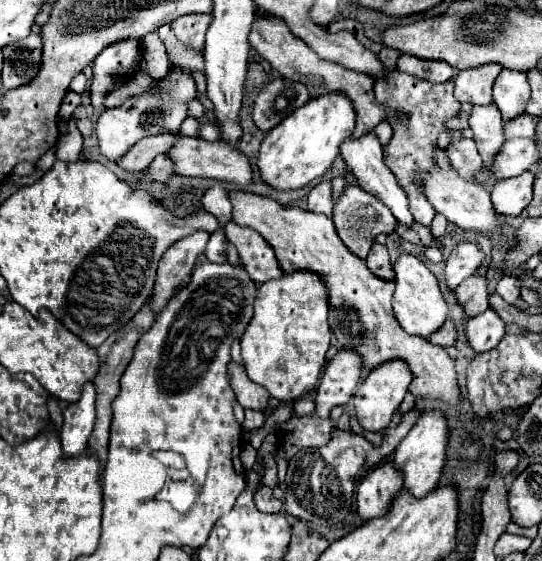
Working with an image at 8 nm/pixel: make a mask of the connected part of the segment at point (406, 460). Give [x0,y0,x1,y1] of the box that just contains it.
[393,410,449,498]

